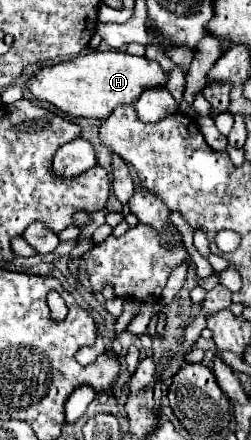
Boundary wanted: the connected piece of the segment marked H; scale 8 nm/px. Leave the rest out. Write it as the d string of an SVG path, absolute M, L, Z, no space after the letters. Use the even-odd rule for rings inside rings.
M94 50L84 56L76 56L70 62L60 62L38 70L28 78L26 88L34 98L54 104L58 110L74 118L98 118L106 120L110 110L120 104L134 104L140 94L154 86L164 86L166 76L156 62L144 56L130 56L118 50Z

